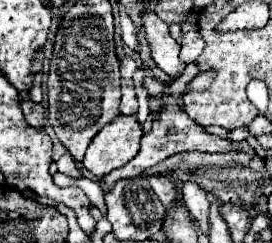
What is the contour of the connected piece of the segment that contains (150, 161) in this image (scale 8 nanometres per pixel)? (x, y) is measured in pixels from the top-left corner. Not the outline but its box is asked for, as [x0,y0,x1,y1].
[102,87,240,187]

